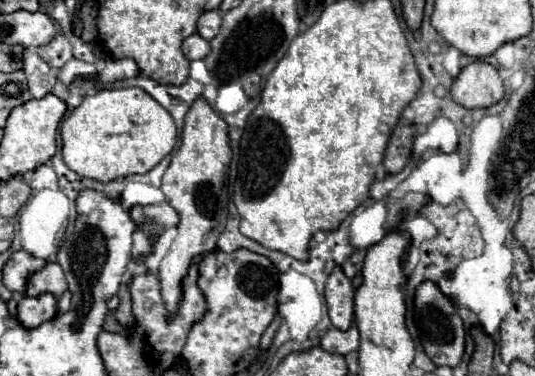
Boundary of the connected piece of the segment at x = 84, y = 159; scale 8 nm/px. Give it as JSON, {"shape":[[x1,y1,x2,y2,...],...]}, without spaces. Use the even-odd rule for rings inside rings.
{"shape":[[113,88,85,96,61,126,63,160,85,178,111,182,155,168,177,142,171,114,141,88]]}

